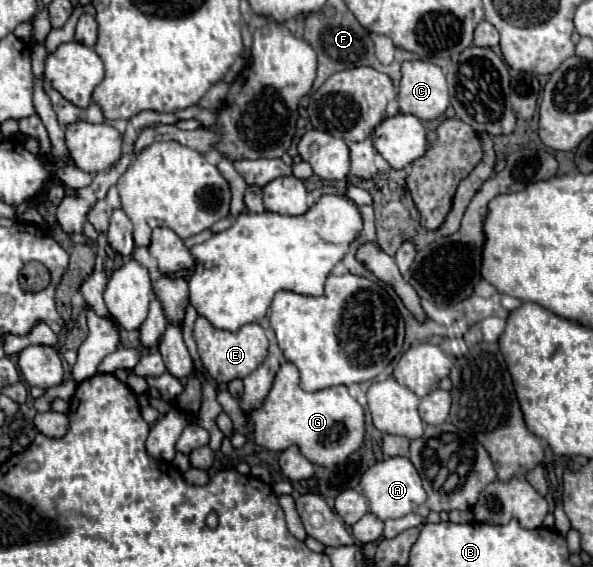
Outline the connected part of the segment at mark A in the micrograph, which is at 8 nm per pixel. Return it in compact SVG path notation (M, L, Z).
M391 457L369 467L361 477L361 491L369 501L371 513L379 519L397 519L413 511L413 507L421 505L427 499L427 493L421 485L421 477L415 465L407 457Z

